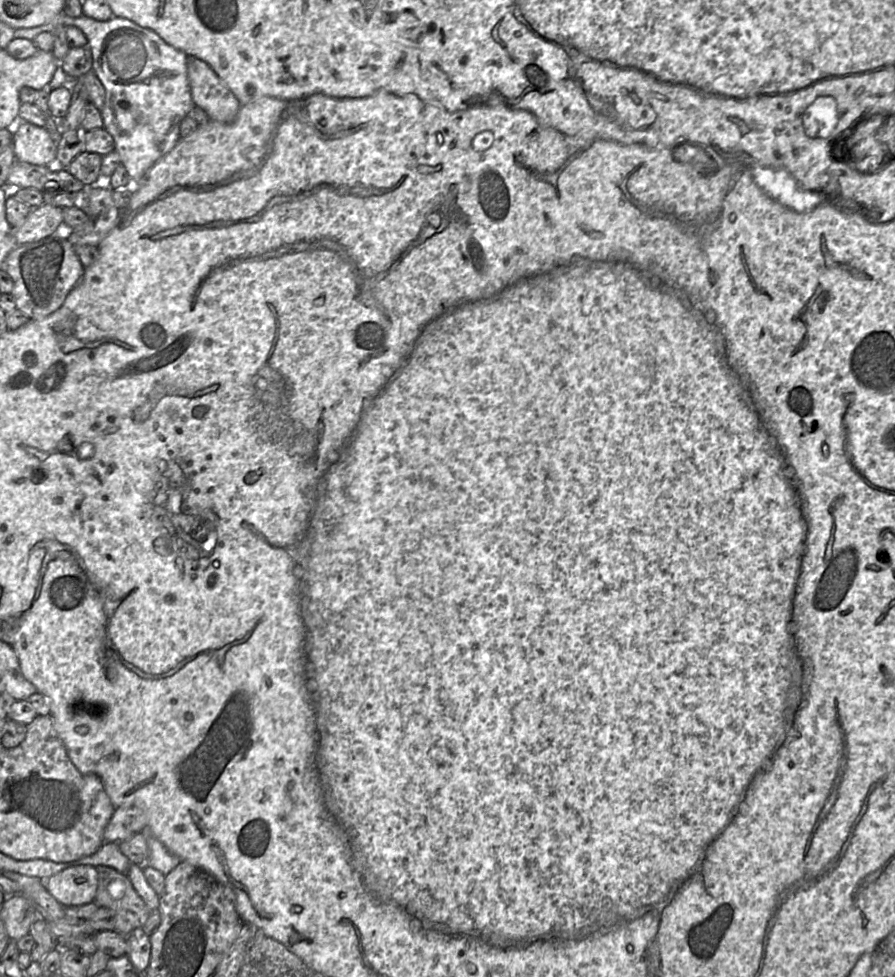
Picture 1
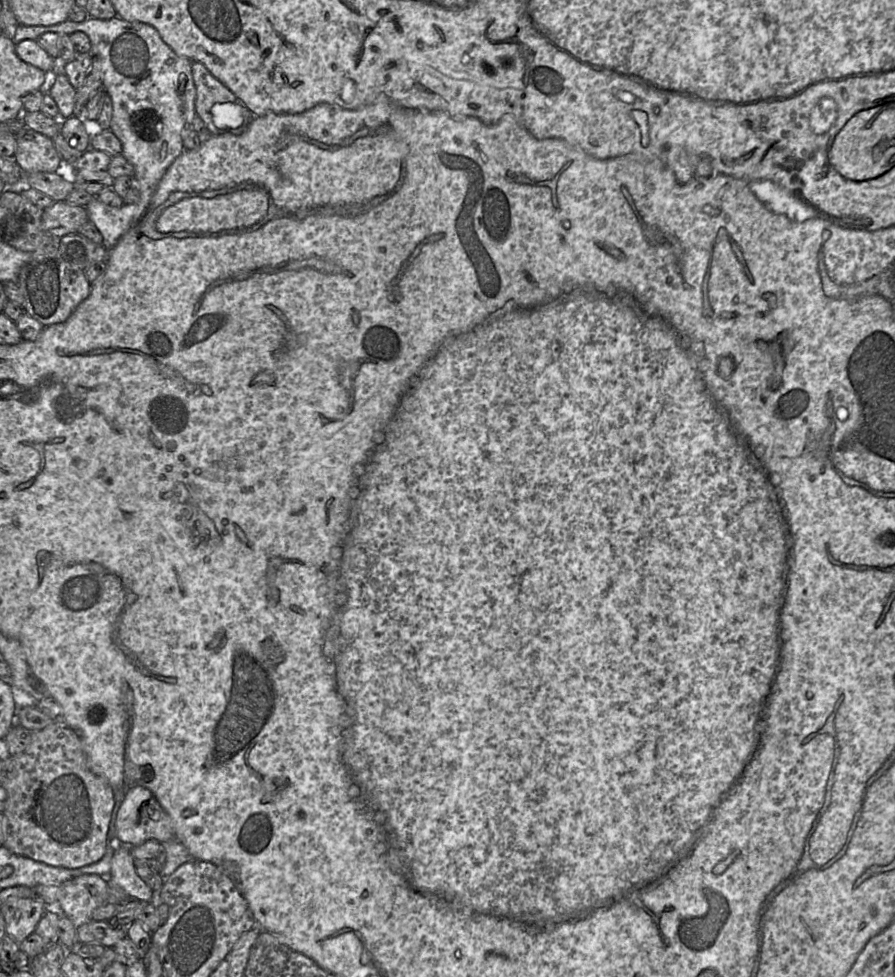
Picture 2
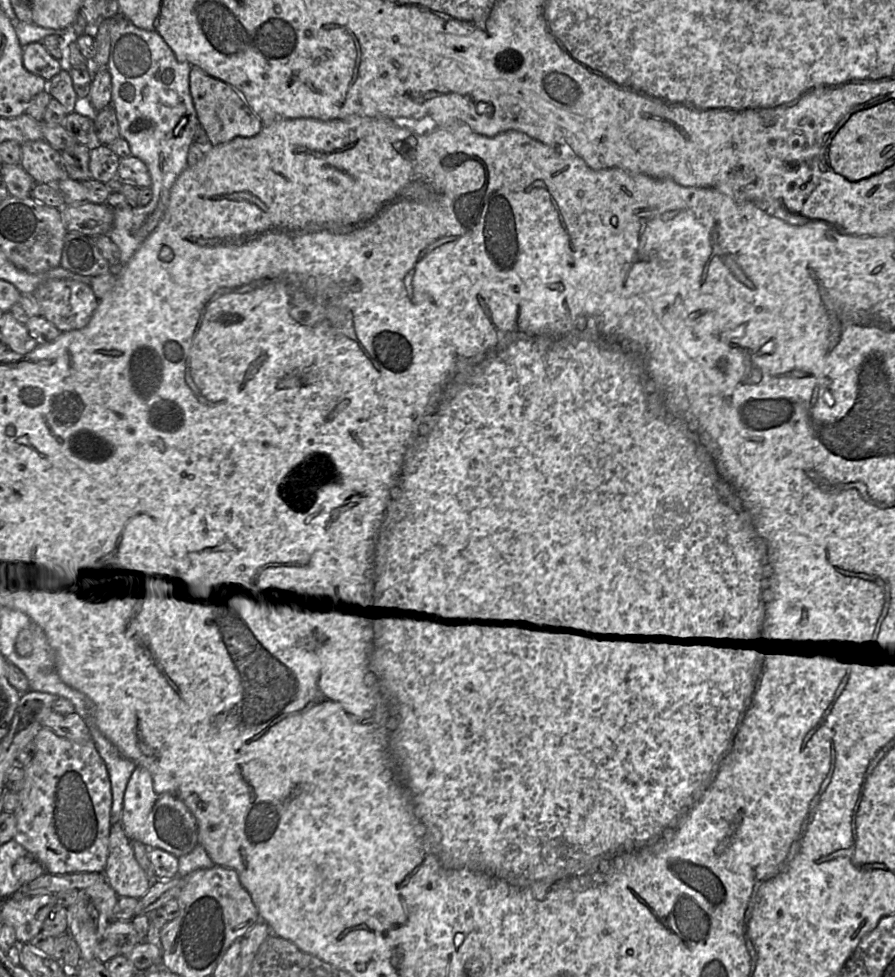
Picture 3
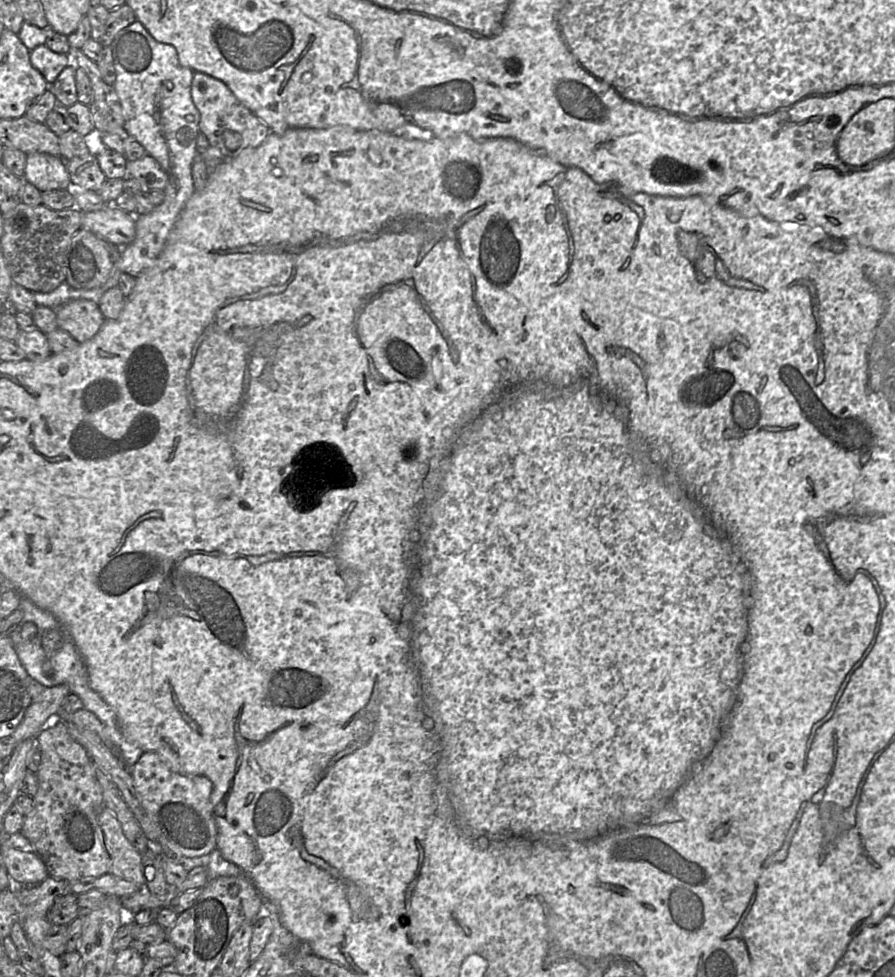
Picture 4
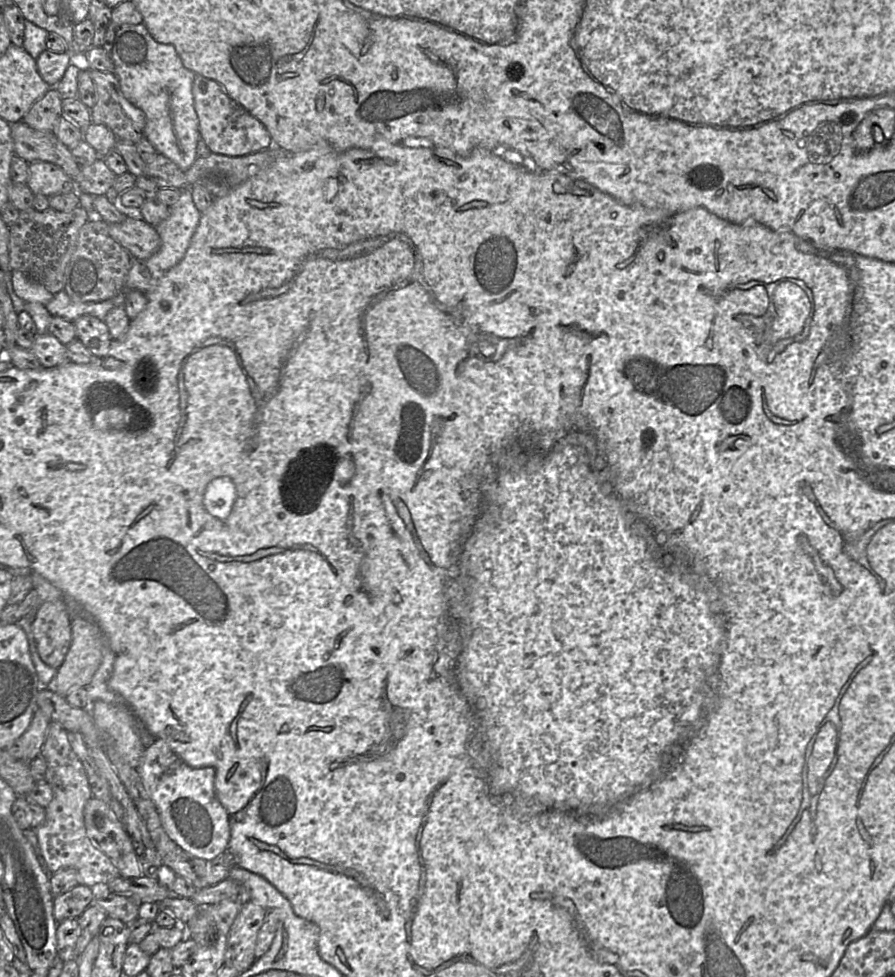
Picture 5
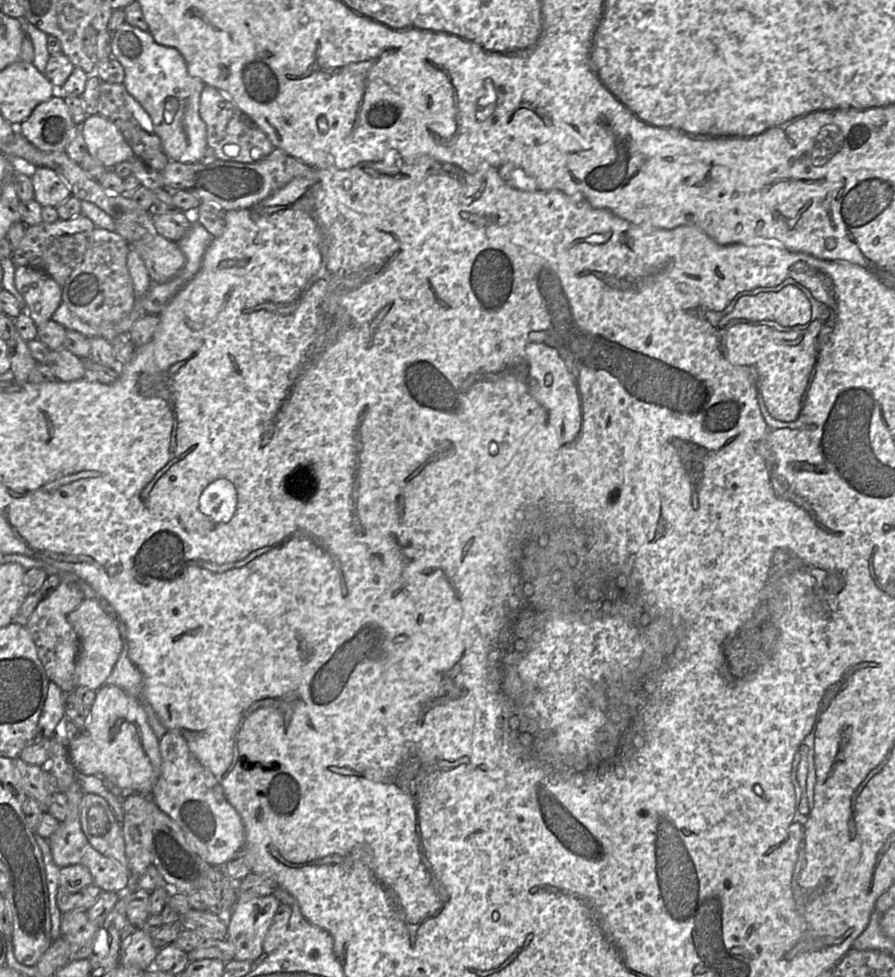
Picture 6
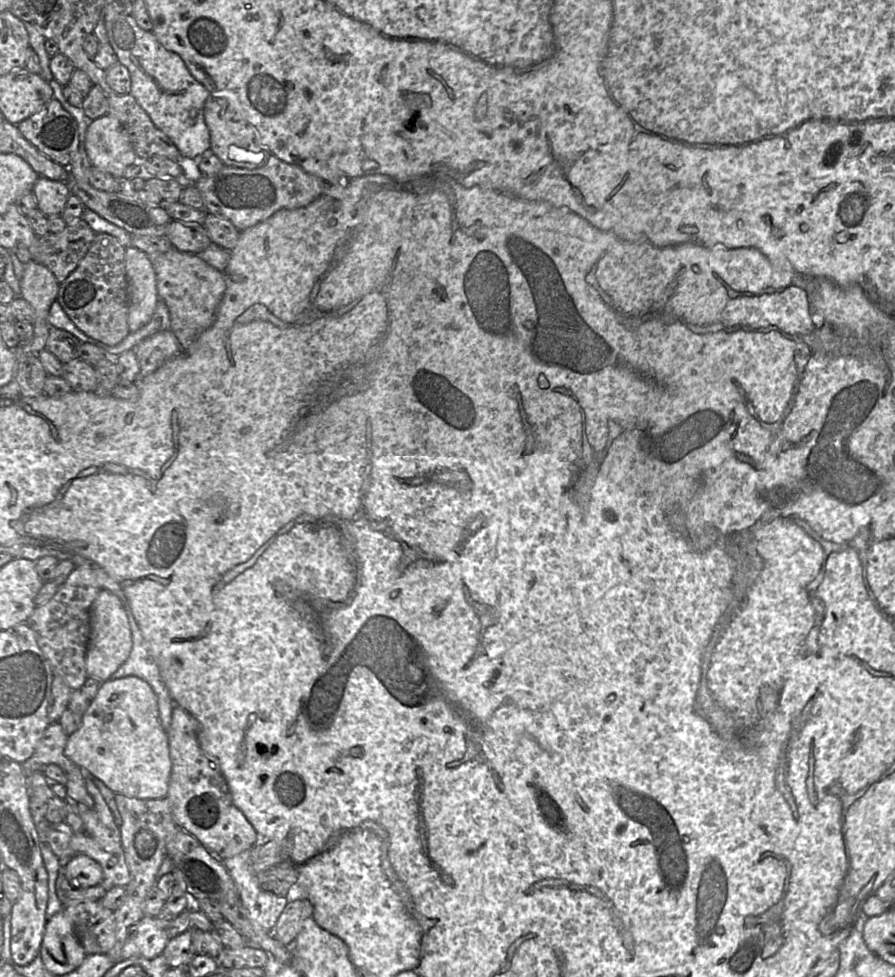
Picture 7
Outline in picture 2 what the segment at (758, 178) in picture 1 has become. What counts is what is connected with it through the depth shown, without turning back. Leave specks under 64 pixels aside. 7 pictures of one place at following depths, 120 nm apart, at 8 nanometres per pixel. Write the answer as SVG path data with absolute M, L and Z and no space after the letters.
M755 180L749 185L751 192L765 208L789 221L803 223L823 215L801 197L772 181Z

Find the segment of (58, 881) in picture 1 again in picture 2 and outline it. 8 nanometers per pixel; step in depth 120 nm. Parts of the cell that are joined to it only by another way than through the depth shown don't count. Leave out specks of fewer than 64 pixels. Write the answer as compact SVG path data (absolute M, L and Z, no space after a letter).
M84 874L62 884L60 911L77 928L92 921L94 910L106 903L107 877Z

